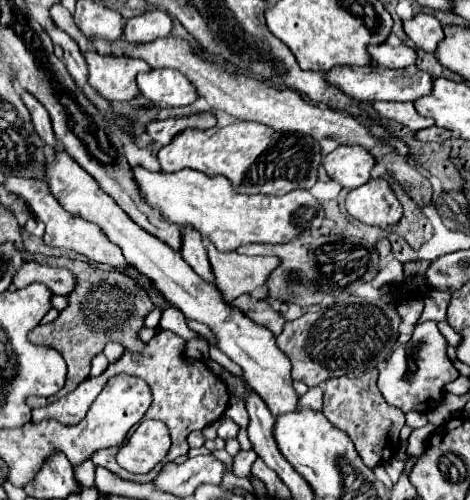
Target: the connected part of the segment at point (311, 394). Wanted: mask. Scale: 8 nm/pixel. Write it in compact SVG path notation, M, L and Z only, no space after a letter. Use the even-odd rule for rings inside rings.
M310 387L310 391L300 397L300 407L322 411L322 387Z

